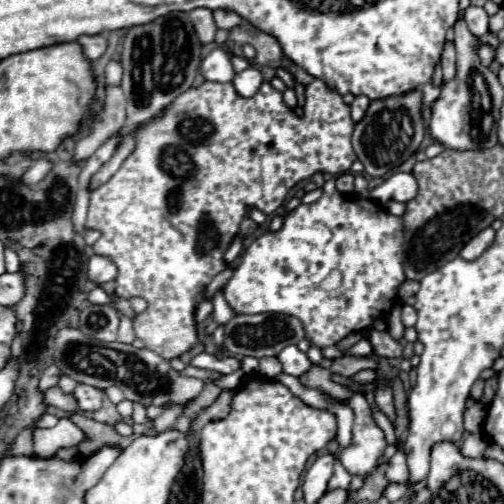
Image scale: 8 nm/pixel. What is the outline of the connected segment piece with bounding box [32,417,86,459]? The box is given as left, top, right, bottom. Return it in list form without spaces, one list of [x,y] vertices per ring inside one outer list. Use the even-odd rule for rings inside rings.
[[[62,417],[52,429],[32,429],[32,439],[34,455],[40,459],[50,459],[62,447],[78,447],[82,441],[86,441],[86,435],[68,417]]]

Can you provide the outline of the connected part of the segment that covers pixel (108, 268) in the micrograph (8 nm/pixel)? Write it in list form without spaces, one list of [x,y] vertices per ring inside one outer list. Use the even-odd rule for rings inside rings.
[[[90,257],[90,263],[88,263],[88,279],[94,283],[94,285],[102,285],[106,281],[112,281],[116,277],[116,269],[114,269],[114,263],[108,259],[108,257]]]

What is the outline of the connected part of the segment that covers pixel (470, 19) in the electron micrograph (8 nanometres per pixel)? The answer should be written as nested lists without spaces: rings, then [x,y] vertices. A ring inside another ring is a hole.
[[[468,7],[466,13],[464,13],[464,19],[468,23],[468,29],[476,35],[476,37],[482,37],[488,33],[488,15],[482,7]]]

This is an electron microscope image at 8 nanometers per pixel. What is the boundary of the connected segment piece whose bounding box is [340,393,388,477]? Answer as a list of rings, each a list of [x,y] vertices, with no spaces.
[[[362,393],[352,395],[348,405],[356,415],[354,431],[352,431],[354,437],[350,447],[346,447],[340,453],[340,461],[350,475],[370,477],[378,467],[378,459],[384,455],[388,443],[384,439],[382,429],[374,423],[366,397]]]

